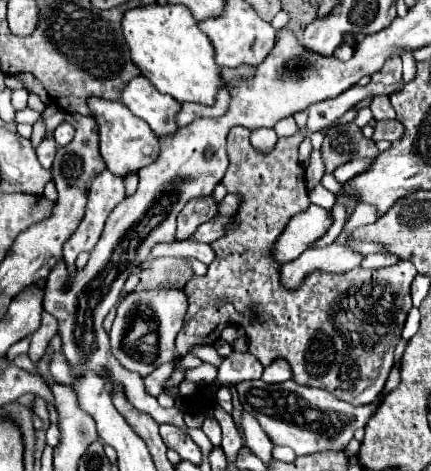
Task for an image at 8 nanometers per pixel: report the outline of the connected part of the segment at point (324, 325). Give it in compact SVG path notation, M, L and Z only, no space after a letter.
M235 125L227 135L229 169L221 183L229 193L241 197L241 205L235 213L233 225L225 231L223 237L211 243L215 259L207 267L207 273L203 277L193 275L185 285L189 309L185 315L185 325L175 341L177 353L179 357L183 357L193 345L211 345L219 339L221 331L227 325L241 325L249 339L249 353L255 355L263 365L269 365L273 359L283 357L289 361L293 369L293 379L297 383L325 389L333 393L337 399L347 401L351 405L369 405L379 397L387 381L387 375L393 367L393 349L401 339L401 329L411 309L409 287L415 277L415 267L411 261L401 259L391 267L373 271L361 267L341 275L313 271L303 279L303 285L299 289L285 291L279 285L281 265L271 259L269 251L275 239L285 229L287 221L295 213L311 205L305 185L305 171L297 161L297 147L303 141L303 135L295 133L291 137L279 139L269 153L255 149L249 141L249 135L251 131L239 125Z

